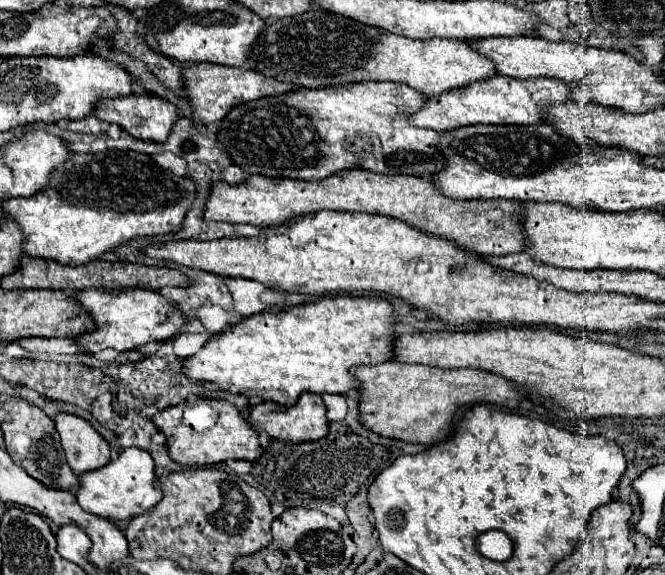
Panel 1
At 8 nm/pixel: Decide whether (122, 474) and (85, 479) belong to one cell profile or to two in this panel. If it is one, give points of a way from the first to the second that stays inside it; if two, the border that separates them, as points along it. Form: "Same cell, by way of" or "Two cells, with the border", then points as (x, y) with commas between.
Same cell, by way of (103, 476)

